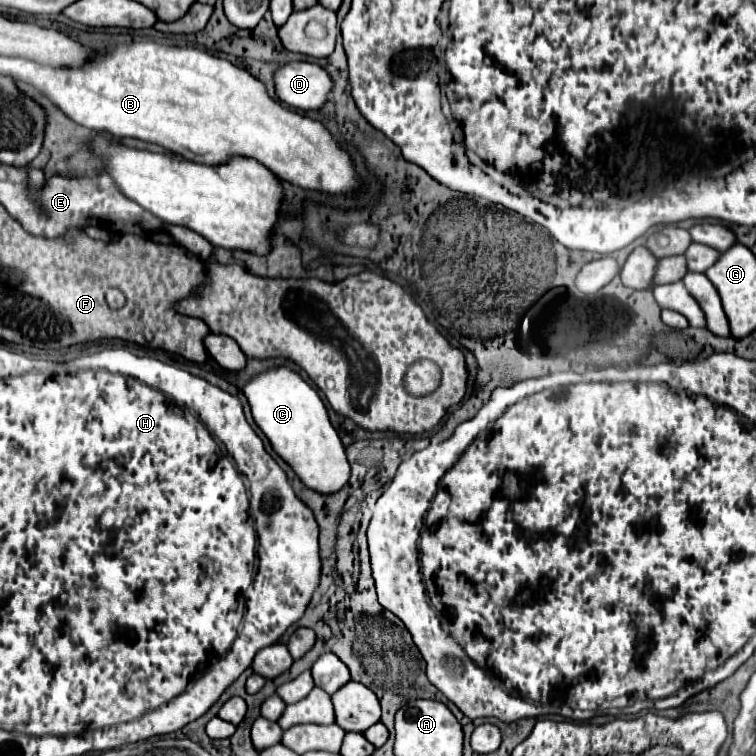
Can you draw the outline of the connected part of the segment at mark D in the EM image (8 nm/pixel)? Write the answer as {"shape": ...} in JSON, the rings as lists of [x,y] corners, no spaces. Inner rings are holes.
{"shape":[[[288,62],[274,70],[276,96],[292,108],[318,110],[332,90],[332,80],[324,68],[310,62]]]}

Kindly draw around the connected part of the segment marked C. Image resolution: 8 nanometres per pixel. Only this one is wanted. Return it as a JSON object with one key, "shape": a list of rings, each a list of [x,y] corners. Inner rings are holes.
{"shape":[[[288,366],[266,368],[244,384],[244,396],[248,398],[258,428],[308,488],[322,494],[332,494],[348,482],[350,464],[346,460],[344,444],[330,424],[326,406],[318,392],[310,388],[298,372]]]}

